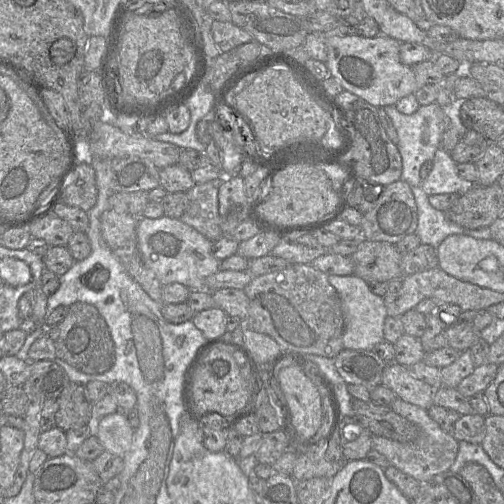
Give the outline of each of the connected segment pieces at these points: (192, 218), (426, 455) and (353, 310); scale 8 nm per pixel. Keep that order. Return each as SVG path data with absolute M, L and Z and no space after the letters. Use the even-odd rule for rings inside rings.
M220 180L195 184L186 194L188 207L180 220L193 227L212 242L219 240L223 233L218 212L218 190Z
M400 398L393 401L394 412L416 424L420 428L420 436L411 443L399 443L384 437L373 436L372 449L384 455L391 466L407 474L419 483L427 483L437 474L449 471L458 453L459 442L428 415L427 410L408 403Z
M355 274L328 275L329 283L337 291L344 319L344 349L372 350L384 340L384 323L388 312L384 298L373 293L368 283Z

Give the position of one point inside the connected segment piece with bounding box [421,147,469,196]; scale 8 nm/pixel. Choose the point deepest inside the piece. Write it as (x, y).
(443, 179)

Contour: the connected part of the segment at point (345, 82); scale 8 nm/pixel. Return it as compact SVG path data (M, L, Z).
M337 32L326 36L327 61L330 75L342 88L375 107L396 105L403 97L414 94L418 85L413 68L400 61L401 43L379 34L373 38L360 35L341 35Z

